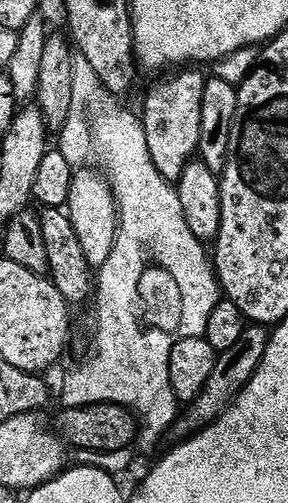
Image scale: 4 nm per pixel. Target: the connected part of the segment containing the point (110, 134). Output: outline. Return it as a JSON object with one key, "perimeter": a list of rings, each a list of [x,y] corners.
{"perimeter":[[[81,56],[76,57],[73,64],[73,108],[69,108],[69,120],[63,130],[58,131],[57,148],[69,160],[69,164],[76,168],[94,168],[98,173],[106,177],[107,183],[111,185],[111,191],[115,197],[115,208],[119,215],[119,231],[115,234],[115,243],[113,252],[109,252],[109,260],[105,260],[103,266],[97,270],[97,289],[93,294],[93,307],[95,306],[95,326],[99,331],[95,334],[95,351],[68,376],[63,382],[63,403],[62,405],[69,410],[76,410],[82,406],[92,406],[93,404],[117,404],[124,406],[126,410],[134,413],[137,422],[137,446],[147,450],[163,433],[170,431],[174,427],[175,419],[181,413],[181,403],[173,392],[173,384],[169,380],[169,356],[173,348],[181,340],[186,338],[202,338],[206,335],[207,325],[209,324],[209,315],[213,313],[213,308],[221,301],[221,287],[219,280],[215,276],[215,267],[212,259],[209,257],[209,250],[204,243],[189,232],[189,224],[185,224],[185,212],[181,208],[181,196],[178,189],[172,183],[157,172],[153,164],[153,156],[149,156],[149,144],[145,140],[145,128],[138,113],[130,114],[123,106],[118,106],[116,95],[109,93],[101,84],[97,72]]]}

